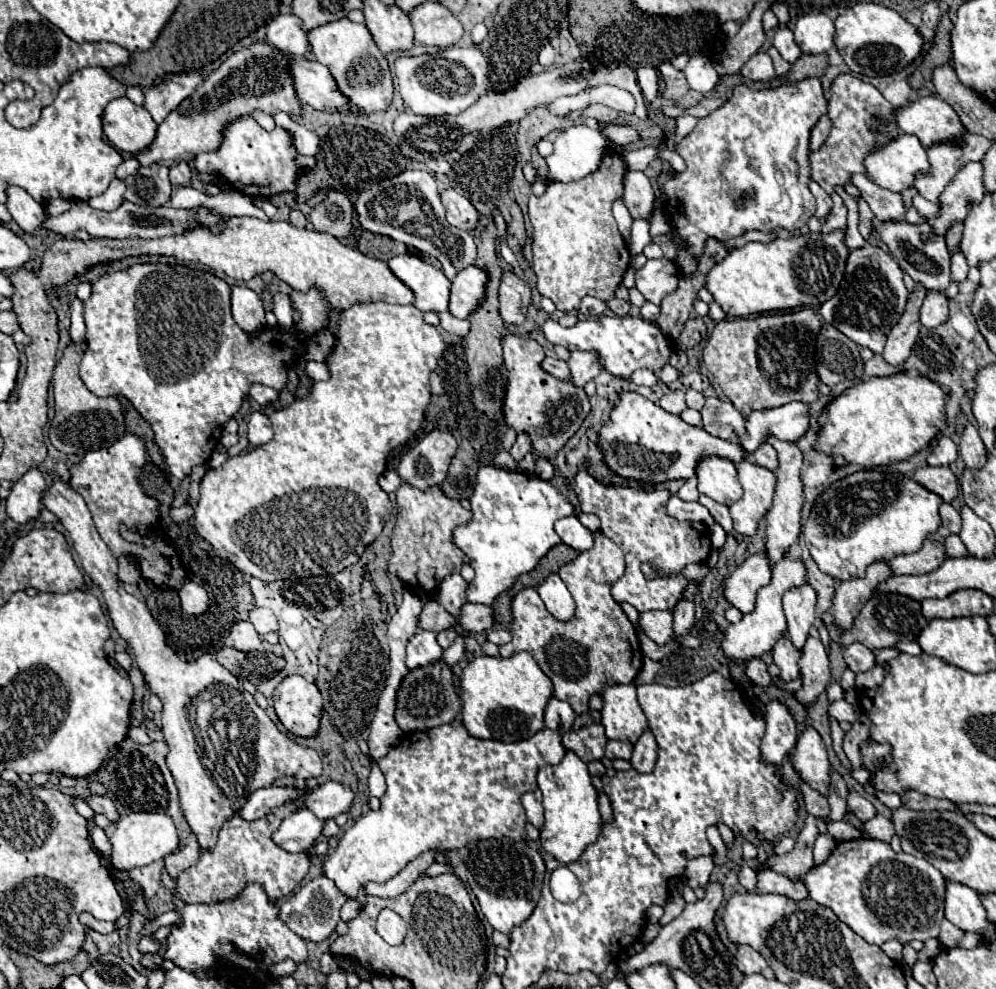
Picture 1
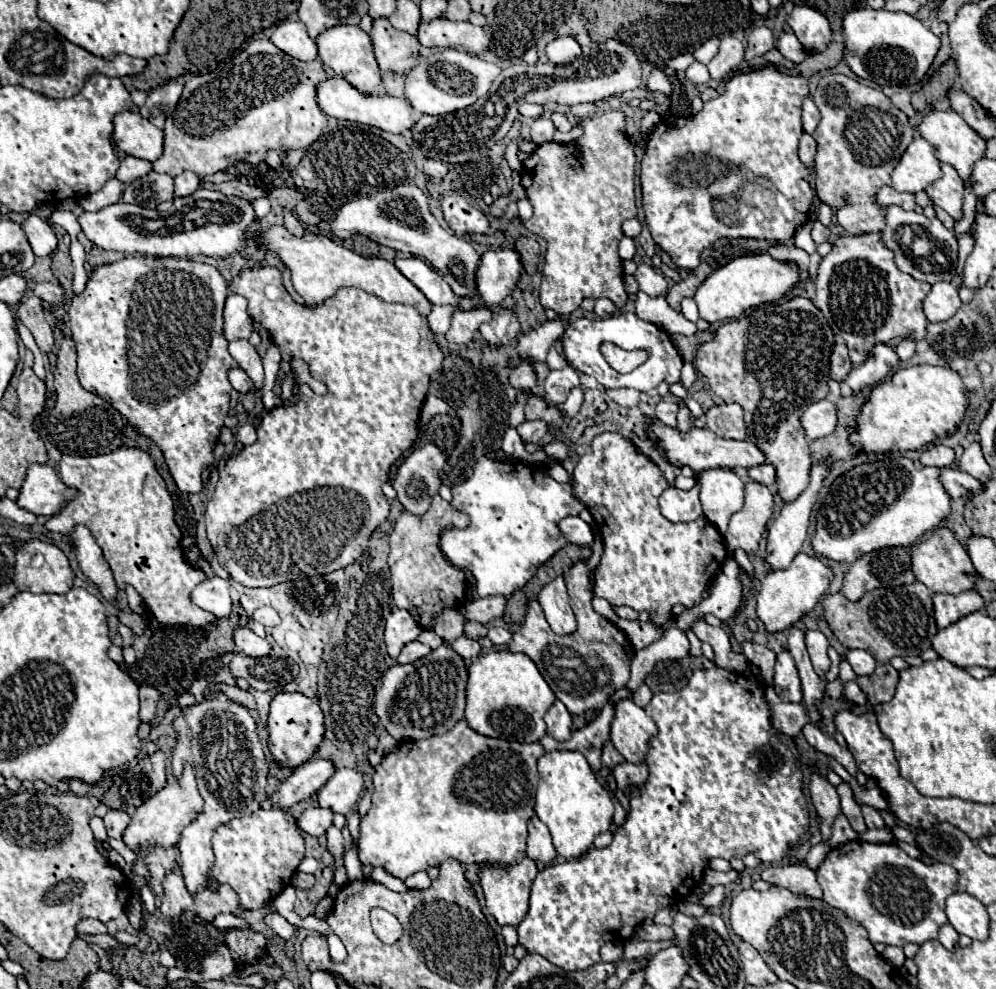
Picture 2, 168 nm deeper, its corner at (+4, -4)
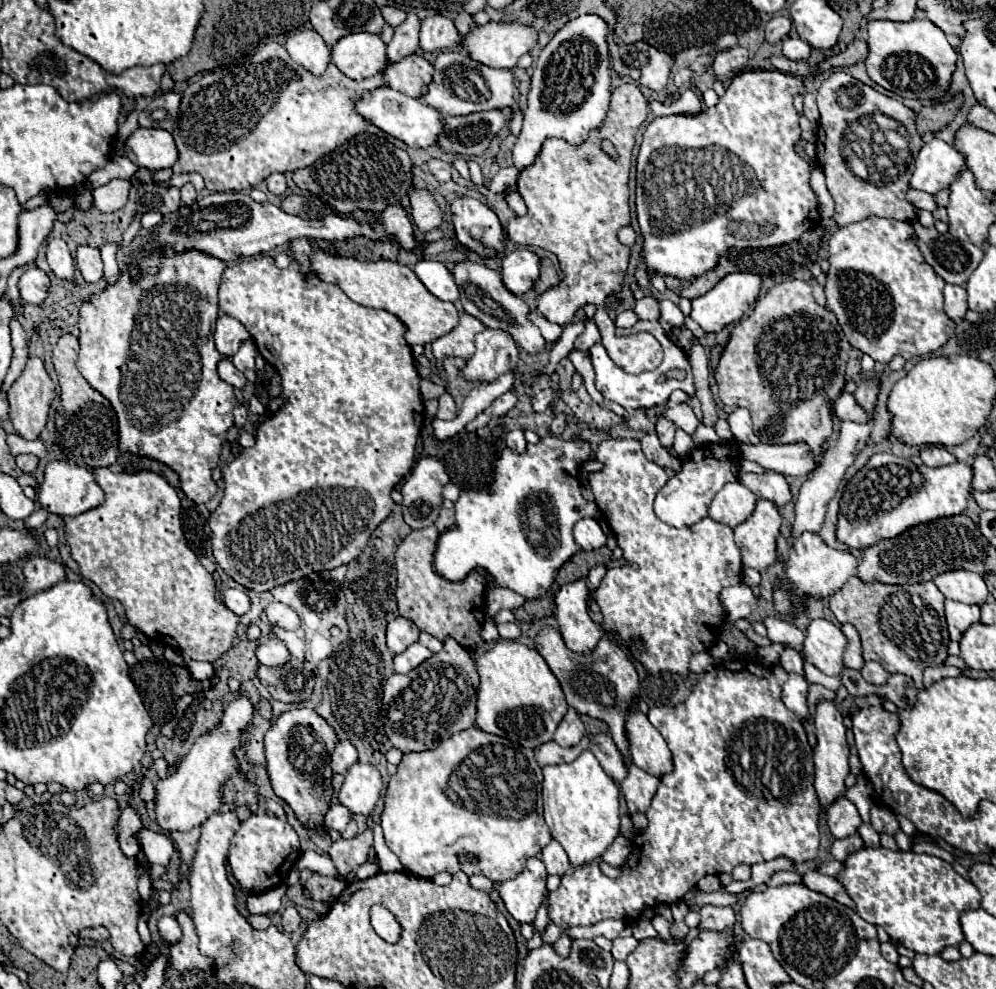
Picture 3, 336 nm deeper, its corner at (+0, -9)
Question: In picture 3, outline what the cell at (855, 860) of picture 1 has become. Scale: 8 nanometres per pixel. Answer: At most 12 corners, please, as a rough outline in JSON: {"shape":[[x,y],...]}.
{"shape":[[862,848],[836,874],[892,944],[964,940],[980,892],[934,856]]}

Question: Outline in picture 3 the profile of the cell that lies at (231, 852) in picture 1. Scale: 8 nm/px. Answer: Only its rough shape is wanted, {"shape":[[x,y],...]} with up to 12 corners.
{"shape":[[252,814],[230,840],[244,894],[276,888],[300,858],[286,820]]}

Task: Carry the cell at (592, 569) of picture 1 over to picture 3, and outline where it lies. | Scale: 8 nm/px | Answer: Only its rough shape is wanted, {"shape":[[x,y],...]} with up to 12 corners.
{"shape":[[542,626],[534,648],[568,706],[604,720],[628,760],[624,722],[638,694],[628,654],[600,640],[590,654]]}

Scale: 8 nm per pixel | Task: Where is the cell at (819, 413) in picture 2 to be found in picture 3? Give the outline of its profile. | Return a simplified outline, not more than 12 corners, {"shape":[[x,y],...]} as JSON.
{"shape":[[840,394],[832,402],[838,420],[866,422],[864,410],[852,394]]}

